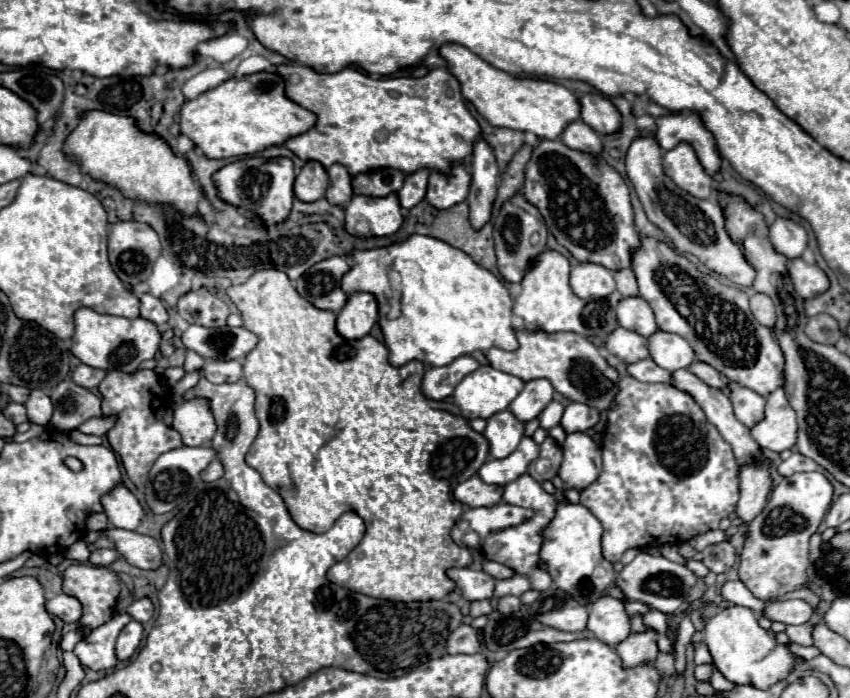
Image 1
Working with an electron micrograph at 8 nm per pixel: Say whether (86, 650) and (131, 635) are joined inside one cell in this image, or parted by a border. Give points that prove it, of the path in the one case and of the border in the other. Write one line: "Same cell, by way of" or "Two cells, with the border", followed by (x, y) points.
Two cells, with the border (118, 661), (115, 649), (117, 639), (119, 638), (121, 631), (132, 620)

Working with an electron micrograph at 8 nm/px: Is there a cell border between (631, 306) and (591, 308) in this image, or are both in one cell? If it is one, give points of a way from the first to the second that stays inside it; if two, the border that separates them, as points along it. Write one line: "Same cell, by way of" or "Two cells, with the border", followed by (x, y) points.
Two cells, with the border (614, 305), (616, 311), (616, 318), (619, 322), (619, 326)

